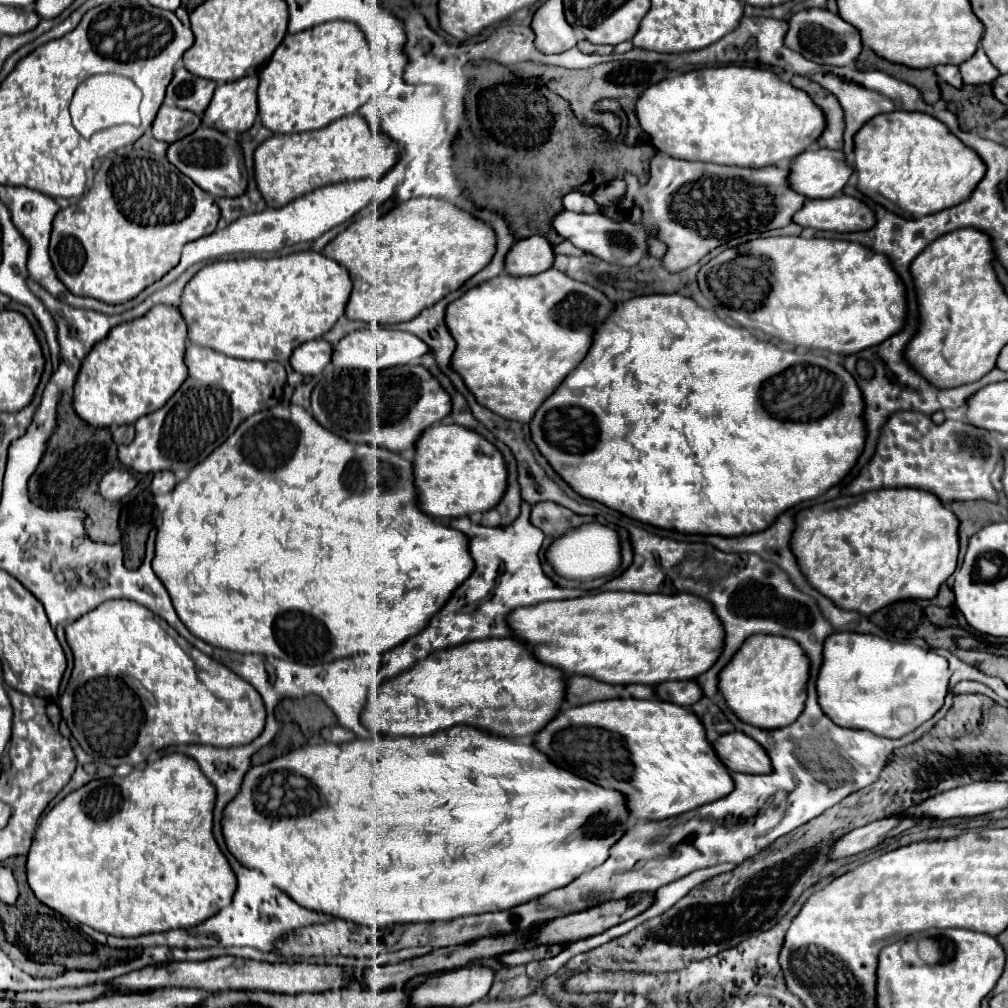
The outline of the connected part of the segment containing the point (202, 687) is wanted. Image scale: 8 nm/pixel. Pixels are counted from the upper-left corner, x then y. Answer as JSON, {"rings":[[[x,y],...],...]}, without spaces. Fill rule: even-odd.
{"rings":[[[128,599],[104,601],[100,607],[66,625],[66,641],[74,655],[74,669],[66,691],[58,697],[58,707],[72,737],[98,763],[112,767],[128,763],[136,767],[148,759],[152,747],[154,751],[160,751],[168,745],[246,745],[252,743],[252,739],[256,739],[256,735],[260,735],[264,729],[266,711],[260,693],[234,671],[192,647],[186,639],[176,635],[176,631],[168,627],[164,619],[152,615],[152,611],[140,607],[138,603]],[[128,679],[136,679],[154,697],[154,703],[144,707]]]}

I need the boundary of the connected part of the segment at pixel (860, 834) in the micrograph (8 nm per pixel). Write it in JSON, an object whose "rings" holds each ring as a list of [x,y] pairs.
{"rings":[[[888,817],[888,819],[880,819],[880,821],[872,821],[864,827],[858,827],[854,831],[850,831],[848,835],[840,837],[832,851],[830,851],[830,859],[844,859],[856,853],[862,853],[866,849],[876,847],[880,841],[884,841],[886,837],[898,835],[906,829],[914,827],[912,819],[896,819],[896,817]]]}

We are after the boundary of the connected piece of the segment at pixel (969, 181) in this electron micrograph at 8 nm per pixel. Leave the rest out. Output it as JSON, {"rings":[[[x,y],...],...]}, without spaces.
{"rings":[[[912,111],[882,113],[862,125],[854,135],[854,169],[858,175],[858,191],[884,209],[904,215],[904,219],[932,215],[932,211],[942,211],[944,207],[952,207],[952,203],[968,199],[972,187],[976,187],[980,175],[984,175],[984,163],[980,163],[980,157],[970,147],[964,147],[964,143],[960,143],[942,121],[928,113]]]}

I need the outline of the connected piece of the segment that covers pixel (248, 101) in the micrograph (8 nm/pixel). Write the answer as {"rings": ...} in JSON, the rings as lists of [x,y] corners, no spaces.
{"rings":[[[244,77],[218,85],[202,123],[226,135],[240,135],[256,119],[256,77]]]}

